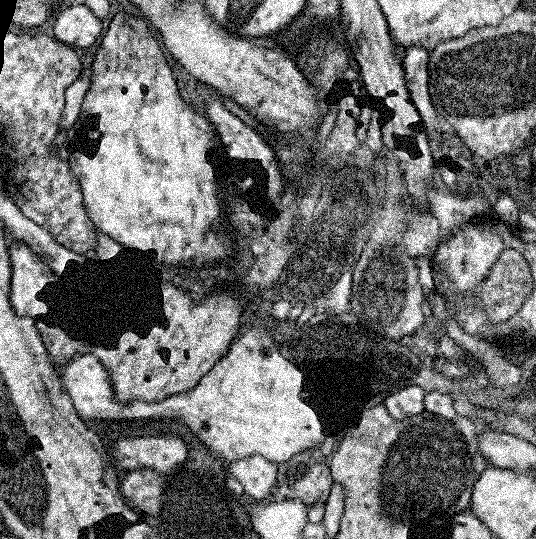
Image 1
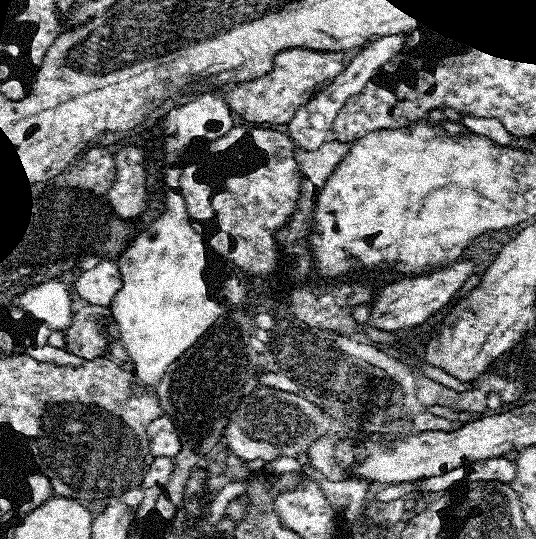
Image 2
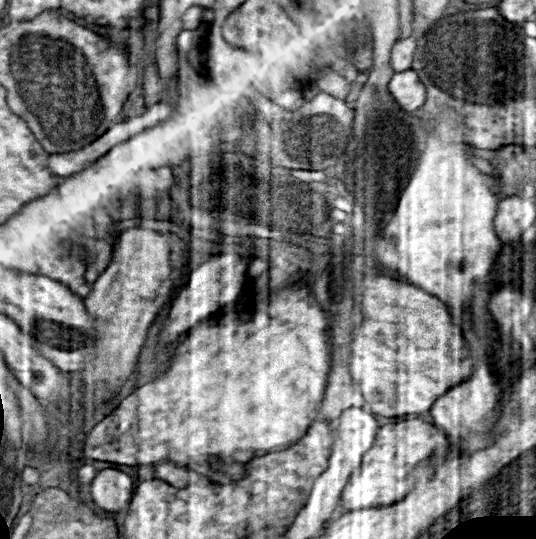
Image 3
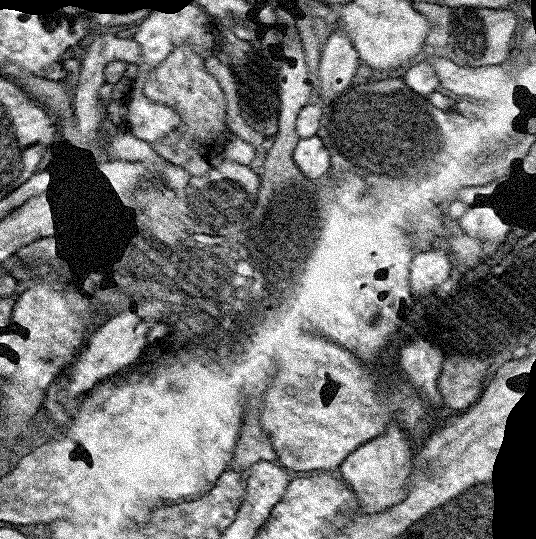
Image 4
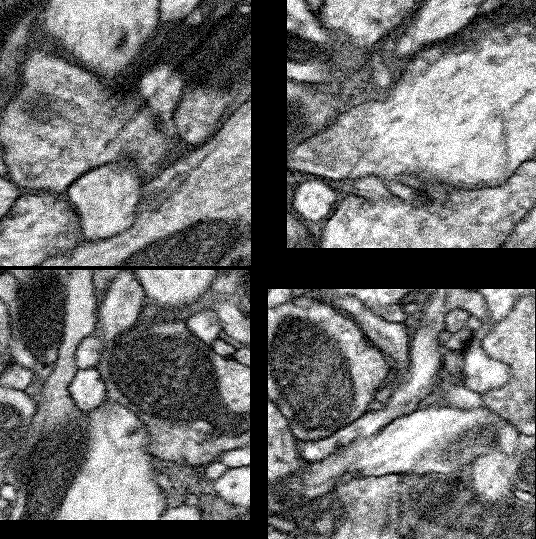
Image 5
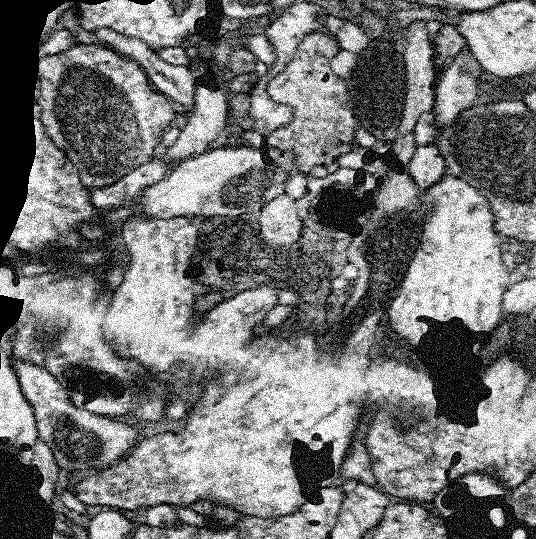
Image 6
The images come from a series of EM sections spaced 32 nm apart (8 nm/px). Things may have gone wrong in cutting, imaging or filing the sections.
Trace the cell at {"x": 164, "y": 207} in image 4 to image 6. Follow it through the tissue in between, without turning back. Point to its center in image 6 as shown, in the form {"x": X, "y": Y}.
{"x": 279, "y": 225}

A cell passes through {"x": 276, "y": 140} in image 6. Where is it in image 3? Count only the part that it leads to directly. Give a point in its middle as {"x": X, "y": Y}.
{"x": 260, "y": 25}

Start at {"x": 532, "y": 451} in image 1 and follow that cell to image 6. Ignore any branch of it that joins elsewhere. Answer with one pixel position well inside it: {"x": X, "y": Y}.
{"x": 458, "y": 91}

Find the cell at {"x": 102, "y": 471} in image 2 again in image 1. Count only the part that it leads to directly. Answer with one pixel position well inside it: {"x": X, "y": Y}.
{"x": 404, "y": 479}

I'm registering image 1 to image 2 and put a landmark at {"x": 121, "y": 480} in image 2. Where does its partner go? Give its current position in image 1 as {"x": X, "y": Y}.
{"x": 451, "y": 441}

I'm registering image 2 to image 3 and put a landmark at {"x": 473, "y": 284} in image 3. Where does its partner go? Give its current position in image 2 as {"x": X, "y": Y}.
{"x": 155, "y": 233}

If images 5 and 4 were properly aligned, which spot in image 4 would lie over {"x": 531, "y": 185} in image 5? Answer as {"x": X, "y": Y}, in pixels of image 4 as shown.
{"x": 233, "y": 494}

